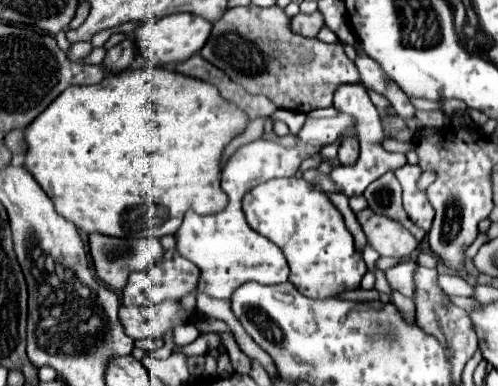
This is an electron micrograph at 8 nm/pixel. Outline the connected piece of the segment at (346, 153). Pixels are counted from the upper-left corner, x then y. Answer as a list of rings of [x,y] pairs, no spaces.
[[[348,137],[348,139],[344,139],[344,143],[342,143],[340,149],[338,149],[338,161],[344,163],[344,165],[354,163],[354,161],[358,159],[358,153],[360,153],[360,149],[358,149],[358,141]]]

